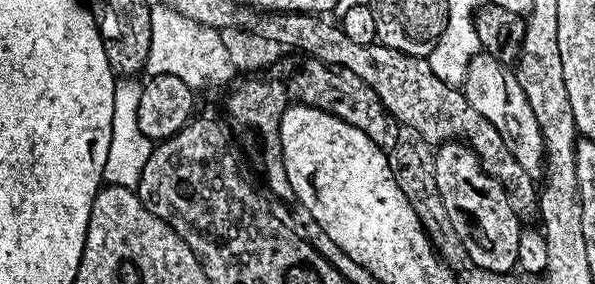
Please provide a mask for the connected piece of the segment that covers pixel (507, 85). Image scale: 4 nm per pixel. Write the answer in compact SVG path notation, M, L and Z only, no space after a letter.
M481 52L475 57L462 84L465 100L501 132L501 140L505 140L509 152L517 159L517 164L529 172L529 176L538 179L544 168L543 137L537 128L537 120L533 116L533 108L529 108L529 100L525 100L525 92L521 92L521 84L517 80L514 69L498 62L492 54Z

